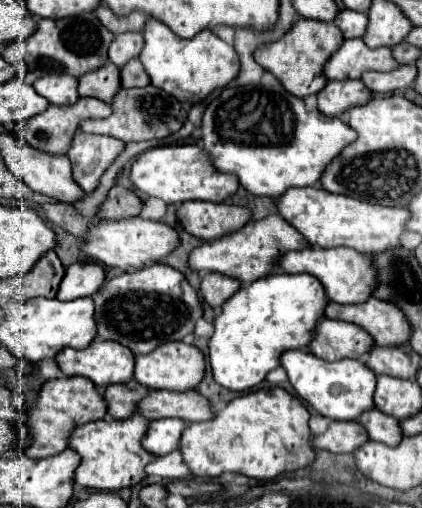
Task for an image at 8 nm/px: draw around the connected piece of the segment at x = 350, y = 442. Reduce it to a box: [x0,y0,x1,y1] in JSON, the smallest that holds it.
[312,421,368,453]

